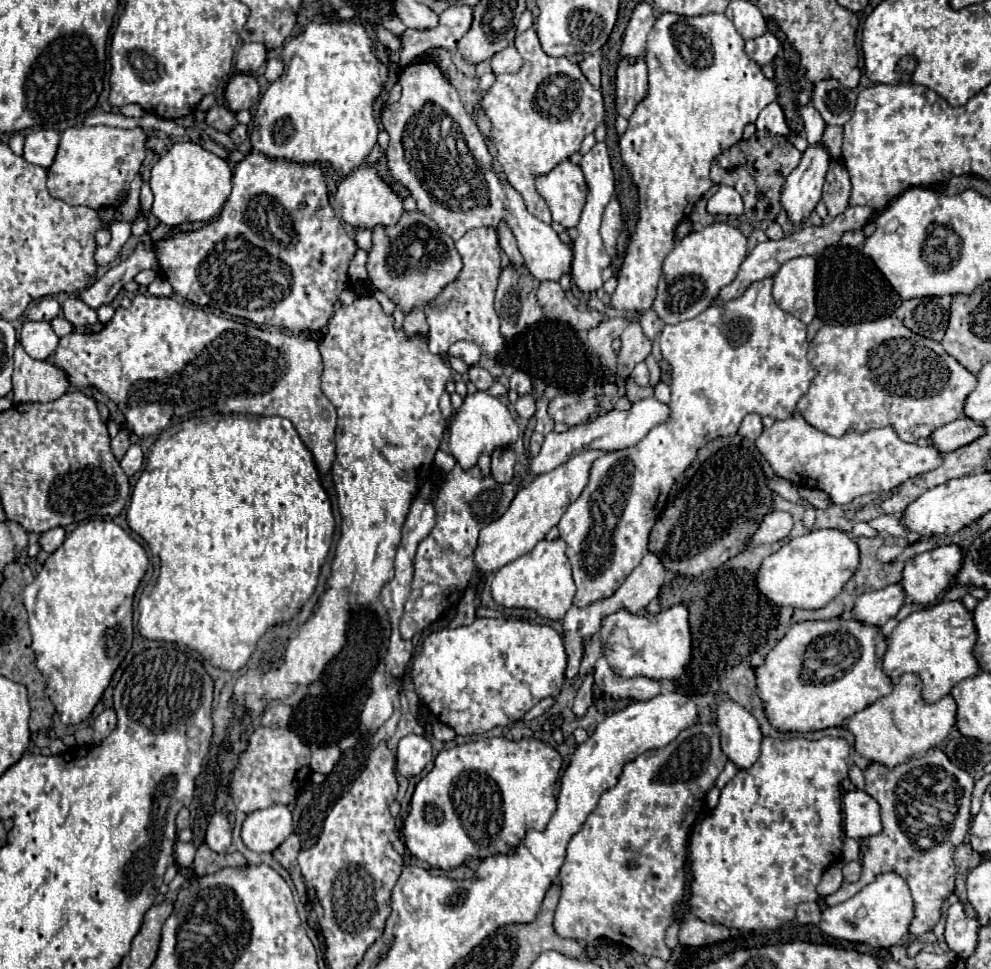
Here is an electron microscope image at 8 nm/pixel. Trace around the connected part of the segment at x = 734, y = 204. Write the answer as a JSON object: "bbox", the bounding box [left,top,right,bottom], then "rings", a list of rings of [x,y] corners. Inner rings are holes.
{"bbox":[708,186,744,216],"rings":[[[720,186],[720,190],[708,200],[708,212],[710,214],[734,214],[740,216],[744,212],[740,194],[730,186]]]}

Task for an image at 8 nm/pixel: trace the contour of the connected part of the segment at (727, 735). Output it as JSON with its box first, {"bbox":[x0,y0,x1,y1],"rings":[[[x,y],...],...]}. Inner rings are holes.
{"bbox":[716,694,762,768],"rings":[[[716,694],[716,716],[724,754],[736,768],[750,768],[760,756],[762,732],[758,720],[728,694]]]}

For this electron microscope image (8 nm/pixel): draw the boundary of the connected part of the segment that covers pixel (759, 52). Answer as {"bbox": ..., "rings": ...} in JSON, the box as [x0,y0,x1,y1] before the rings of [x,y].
{"bbox":[746,32,780,66],"rings":[[[766,32],[760,38],[752,38],[746,42],[746,54],[750,56],[750,60],[754,60],[758,66],[770,64],[778,52],[780,42],[776,40],[776,36],[772,32]]]}

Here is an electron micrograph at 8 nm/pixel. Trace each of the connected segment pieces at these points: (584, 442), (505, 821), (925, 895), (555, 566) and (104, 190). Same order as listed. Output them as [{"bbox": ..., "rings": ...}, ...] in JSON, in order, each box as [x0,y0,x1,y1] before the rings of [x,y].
[{"bbox":[530,398,670,474],"rings":[[[646,398],[640,402],[634,402],[630,410],[620,412],[620,410],[610,410],[604,416],[598,416],[590,422],[582,422],[576,424],[572,428],[568,428],[566,432],[548,432],[542,444],[542,450],[538,456],[534,456],[532,464],[530,464],[530,472],[532,474],[544,474],[550,472],[554,468],[558,468],[560,464],[568,462],[572,456],[576,456],[578,452],[584,450],[602,450],[602,452],[614,452],[614,450],[624,450],[636,442],[640,442],[654,426],[666,422],[670,418],[670,406],[662,404],[656,398]]]},{"bbox":[404,738,562,870],"rings":[[[484,738],[460,746],[444,748],[434,760],[434,768],[416,784],[410,800],[410,812],[404,820],[404,844],[412,856],[428,862],[432,868],[454,870],[470,858],[488,858],[510,854],[524,838],[526,830],[544,830],[556,810],[554,784],[562,768],[560,752],[542,740],[522,738],[518,742],[506,738]]]},{"bbox":[826,748,974,936],"rings":[[[940,748],[928,750],[922,758],[912,758],[896,768],[870,764],[864,770],[866,792],[878,800],[882,808],[882,832],[868,838],[868,850],[862,856],[862,874],[858,882],[842,882],[842,886],[826,898],[828,906],[846,902],[878,874],[896,872],[912,892],[914,918],[908,926],[912,936],[920,936],[934,928],[942,916],[942,904],[954,892],[956,868],[952,852],[964,842],[970,830],[970,794],[974,778],[954,766]]]},{"bbox":[492,538,576,620],"rings":[[[562,538],[540,540],[528,554],[500,568],[492,580],[492,598],[500,606],[532,608],[540,616],[550,620],[564,618],[564,614],[572,606],[574,594],[576,594],[576,586],[572,580],[570,560],[566,556],[566,542]]]},{"bbox":[48,126,146,208],"rings":[[[112,126],[68,128],[58,146],[56,160],[48,170],[48,190],[52,196],[72,206],[112,206],[118,208],[128,196],[132,178],[140,172],[146,156],[146,134],[142,128],[124,130]]]}]

